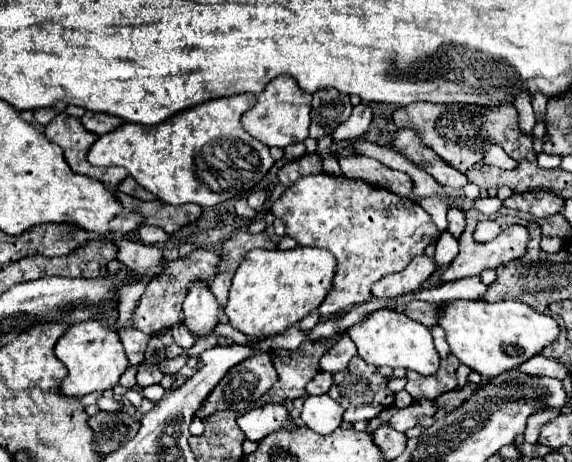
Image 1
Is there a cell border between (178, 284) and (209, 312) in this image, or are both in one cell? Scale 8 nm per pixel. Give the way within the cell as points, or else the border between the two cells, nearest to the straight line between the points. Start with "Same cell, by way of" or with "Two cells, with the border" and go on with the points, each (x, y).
Two cells, with the border (183, 323), (183, 302), (187, 297), (190, 285), (192, 285), (193, 282), (198, 281), (202, 282), (203, 284), (207, 284)

